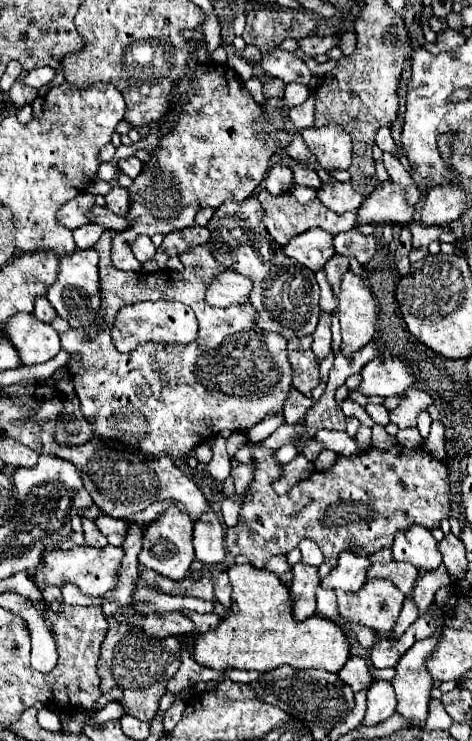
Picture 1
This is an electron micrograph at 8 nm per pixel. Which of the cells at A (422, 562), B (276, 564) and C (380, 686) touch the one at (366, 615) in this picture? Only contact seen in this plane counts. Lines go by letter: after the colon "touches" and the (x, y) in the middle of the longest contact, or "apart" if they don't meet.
A: apart
B: apart
C: apart

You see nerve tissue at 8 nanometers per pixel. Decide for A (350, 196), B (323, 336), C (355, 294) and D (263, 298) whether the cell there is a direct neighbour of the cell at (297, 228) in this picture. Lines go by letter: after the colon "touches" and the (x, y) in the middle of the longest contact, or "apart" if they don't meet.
A: touches (331, 209)
B: apart
C: apart
D: touches (265, 227)

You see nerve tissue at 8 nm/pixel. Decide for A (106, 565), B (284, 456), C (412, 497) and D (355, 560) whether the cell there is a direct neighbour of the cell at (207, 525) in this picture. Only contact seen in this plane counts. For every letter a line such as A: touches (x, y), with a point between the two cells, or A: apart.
A: apart
B: apart
C: touches (224, 539)
D: apart

